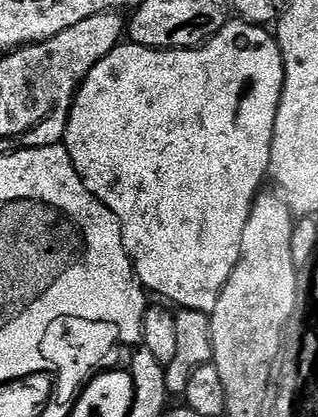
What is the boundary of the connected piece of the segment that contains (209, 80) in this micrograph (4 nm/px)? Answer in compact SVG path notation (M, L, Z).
M226 22L220 29L220 33L213 35L201 47L193 49L159 51L156 47L141 47L129 41L123 42L116 49L112 49L108 57L100 60L92 69L92 73L88 73L88 77L82 82L78 94L74 97L74 104L70 107L70 116L66 122L64 146L72 157L72 165L76 173L80 173L86 188L105 207L112 209L112 213L116 213L122 226L126 252L130 255L138 282L147 292L155 291L162 298L159 300L187 311L207 313L214 311L218 294L224 289L228 277L232 277L232 269L236 269L242 248L244 225L248 225L254 200L263 190L262 182L267 182L268 179L272 141L276 129L276 113L282 100L282 90L286 80L282 50L277 38L271 32L269 35L266 32L269 30L257 23L234 22Z

